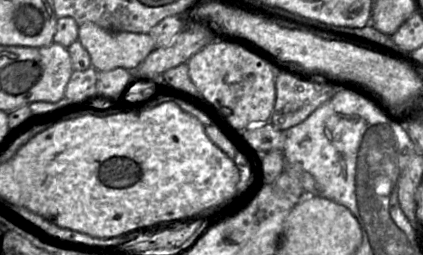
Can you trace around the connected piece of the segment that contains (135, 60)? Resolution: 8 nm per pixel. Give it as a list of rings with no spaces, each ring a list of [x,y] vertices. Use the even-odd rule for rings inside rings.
[[[90,22],[78,27],[77,40],[88,52],[96,71],[124,68],[134,72],[155,49],[148,33],[107,30]]]

